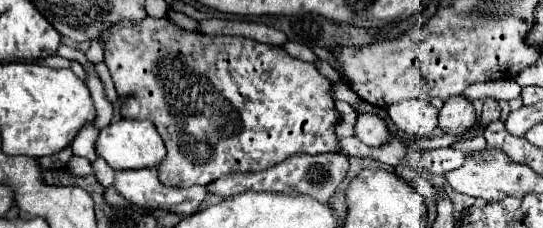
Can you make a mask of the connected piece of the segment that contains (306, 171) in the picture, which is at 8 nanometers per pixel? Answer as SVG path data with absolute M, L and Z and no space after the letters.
M334 152L334 154L294 154L288 156L284 162L278 162L272 168L266 168L262 172L248 172L248 174L228 174L224 178L218 178L216 182L208 184L208 192L218 194L222 198L236 196L242 192L302 192L308 194L320 202L328 202L336 190L336 186L344 180L348 172L348 158Z

